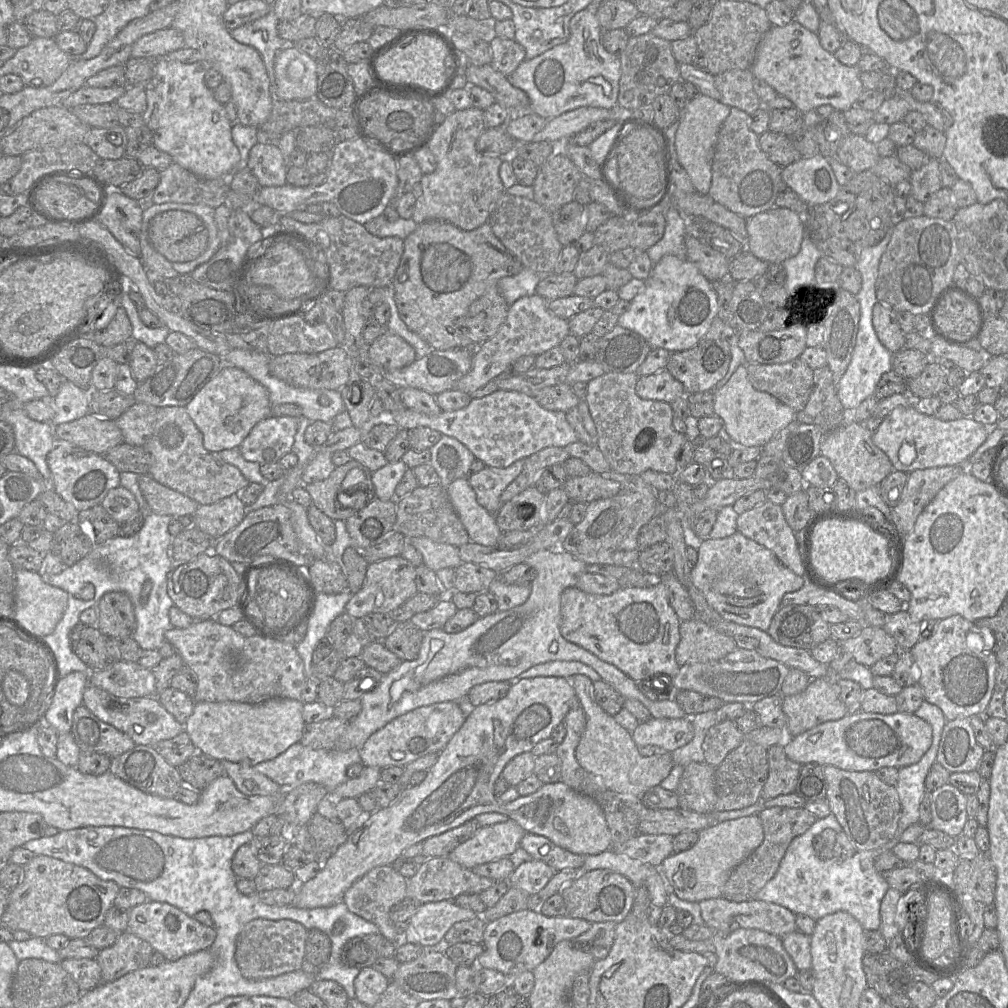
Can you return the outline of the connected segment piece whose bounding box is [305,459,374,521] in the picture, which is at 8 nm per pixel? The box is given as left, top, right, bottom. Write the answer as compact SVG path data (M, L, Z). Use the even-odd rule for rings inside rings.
M351 459L346 464L337 466L330 476L318 482L306 485L305 489L312 497L312 503L328 517L336 520L346 521L357 511L367 504L367 500L374 498L374 486L372 483L372 472L362 463ZM357 487L351 496L352 507L354 509L347 510L341 505L337 499L340 493L348 488ZM360 491L366 491L366 500L359 505L355 502L356 494Z

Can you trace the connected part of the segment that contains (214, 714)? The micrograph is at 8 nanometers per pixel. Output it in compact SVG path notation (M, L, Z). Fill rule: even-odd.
M271 698L261 703L197 702L184 731L199 753L216 760L254 766L271 760L300 742L305 721L301 700Z

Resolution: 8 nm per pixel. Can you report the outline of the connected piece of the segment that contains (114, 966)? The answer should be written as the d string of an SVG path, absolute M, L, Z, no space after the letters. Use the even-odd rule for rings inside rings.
M129 931L122 932L113 945L101 949L96 957L101 967L102 982L111 982L150 966L153 952L147 941Z

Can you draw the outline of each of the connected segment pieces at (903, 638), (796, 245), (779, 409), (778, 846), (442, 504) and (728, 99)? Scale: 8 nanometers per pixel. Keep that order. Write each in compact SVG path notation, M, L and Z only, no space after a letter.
M903 609L887 615L883 629L896 640L900 651L910 651L921 639L931 634L932 623L928 619L911 616Z
M774 207L746 219L746 250L767 263L780 263L796 256L806 236L804 219L787 208Z
M747 363L740 365L714 394L714 415L723 420L725 434L734 445L762 448L780 430L796 420L797 412L774 396L756 390L748 378Z
M772 807L758 814L764 832L762 844L731 872L723 887L723 898L733 902L755 900L756 894L776 874L792 840L805 833L818 818L805 808Z
M442 485L418 486L403 498L395 500L397 506L396 531L404 535L406 539L426 537L435 542L456 547L470 542L469 535L451 503L447 489Z
M751 69L728 70L714 76L716 88L720 93L719 101L730 108L737 108L748 115L763 107L754 91Z

